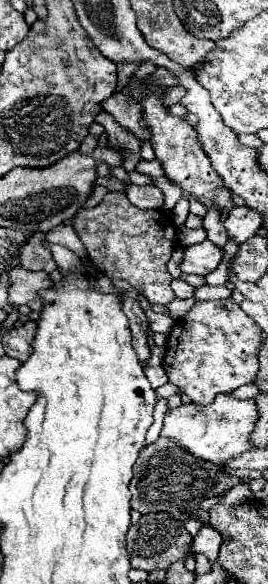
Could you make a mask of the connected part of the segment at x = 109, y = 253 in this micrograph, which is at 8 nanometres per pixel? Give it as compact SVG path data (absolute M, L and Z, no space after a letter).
M108 191L100 205L76 213L74 231L84 243L92 265L110 279L124 279L152 305L168 305L176 297L170 287L172 275L166 269L176 245L176 227L162 211L142 211L128 201L126 193Z

